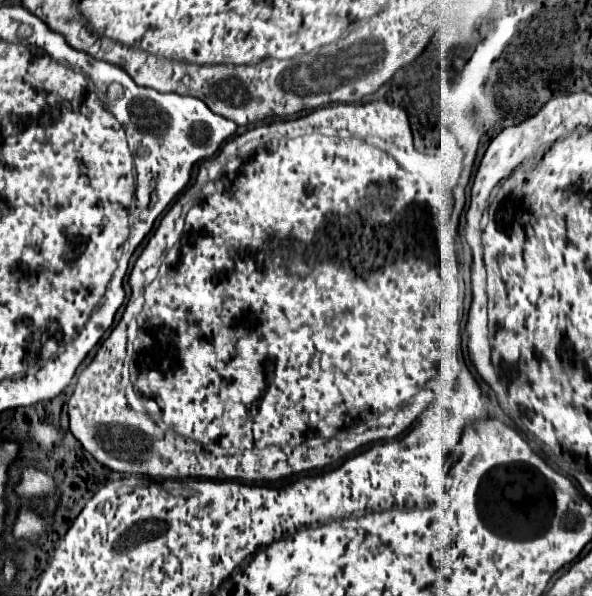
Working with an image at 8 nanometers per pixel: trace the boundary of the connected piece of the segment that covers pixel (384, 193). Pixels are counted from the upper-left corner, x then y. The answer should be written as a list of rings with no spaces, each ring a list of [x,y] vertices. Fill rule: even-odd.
[[[372,100],[372,102],[366,102],[366,104],[336,104],[336,106],[330,106],[330,108],[316,110],[316,112],[312,112],[312,114],[304,116],[304,118],[296,118],[296,120],[278,120],[278,122],[270,122],[270,124],[256,126],[254,130],[248,130],[248,132],[244,132],[244,134],[240,134],[240,136],[228,140],[228,142],[220,148],[220,152],[218,152],[218,156],[216,156],[216,162],[208,162],[210,158],[206,160],[207,161],[204,161],[201,165],[207,166],[208,181],[200,189],[197,195],[195,195],[194,200],[191,200],[188,189],[183,192],[186,193],[185,198],[183,198],[183,207],[189,202],[192,203],[191,208],[186,214],[184,234],[182,234],[182,236],[178,238],[178,242],[164,254],[164,260],[162,260],[162,264],[160,264],[160,270],[158,270],[156,280],[154,280],[150,286],[144,288],[144,306],[142,306],[140,314],[136,316],[136,322],[138,322],[138,336],[136,336],[136,340],[134,340],[134,358],[132,358],[132,364],[130,364],[130,382],[132,382],[132,388],[136,390],[136,394],[142,398],[144,408],[146,408],[148,414],[144,414],[144,412],[134,412],[134,410],[130,408],[128,400],[124,398],[122,390],[120,390],[122,366],[124,366],[126,348],[128,348],[128,326],[130,326],[128,322],[120,322],[120,324],[110,332],[110,336],[102,342],[102,346],[98,348],[94,360],[82,370],[82,374],[80,374],[80,378],[78,378],[78,384],[76,384],[76,388],[74,388],[74,394],[72,394],[70,402],[68,402],[70,432],[80,440],[80,444],[84,446],[84,450],[88,450],[88,452],[96,458],[96,462],[100,462],[102,466],[106,466],[106,468],[110,468],[110,470],[114,470],[114,472],[142,474],[142,476],[152,476],[152,478],[160,478],[160,480],[168,480],[168,478],[178,478],[178,480],[182,480],[182,478],[208,478],[208,480],[240,480],[240,482],[248,482],[248,484],[278,482],[278,480],[288,478],[288,476],[294,476],[294,474],[304,474],[304,472],[310,472],[310,470],[322,470],[322,468],[326,468],[326,466],[338,462],[340,458],[352,454],[352,452],[358,450],[360,446],[366,446],[366,444],[372,444],[372,442],[378,442],[378,440],[392,440],[392,438],[396,438],[398,434],[402,434],[402,432],[420,416],[420,412],[426,408],[426,406],[410,406],[408,400],[410,400],[412,396],[416,396],[416,394],[426,386],[426,382],[432,380],[432,378],[436,376],[438,348],[436,348],[436,340],[434,340],[434,336],[432,336],[432,330],[434,330],[434,328],[430,328],[430,326],[426,328],[426,322],[428,322],[428,316],[434,314],[432,310],[436,310],[436,294],[438,294],[438,288],[440,288],[440,284],[442,284],[442,278],[440,278],[440,248],[438,248],[438,242],[436,242],[436,240],[440,238],[440,232],[444,232],[444,238],[452,238],[450,234],[446,234],[446,230],[450,230],[450,228],[446,228],[446,226],[448,226],[448,222],[450,222],[450,214],[452,214],[452,206],[454,206],[454,198],[452,198],[452,192],[450,192],[450,190],[442,192],[442,198],[440,198],[440,202],[436,204],[434,210],[432,210],[432,198],[430,198],[430,194],[426,196],[428,200],[418,200],[418,192],[416,192],[416,166],[418,166],[418,162],[440,162],[440,160],[438,160],[436,156],[418,154],[418,152],[414,150],[414,144],[412,144],[412,130],[410,130],[410,122],[408,122],[406,112],[404,112],[402,108],[398,108],[396,104],[386,102],[386,100]],[[308,120],[314,120],[316,126],[332,126],[332,128],[336,128],[336,130],[348,130],[352,136],[350,136],[350,138],[340,138],[340,136],[326,136],[326,134],[320,134],[320,132],[312,132],[312,134],[298,134],[298,132],[294,132],[296,126],[300,128],[300,124],[302,124],[302,122],[308,122]],[[366,138],[380,138],[380,140],[384,140],[386,144],[384,144],[384,148],[378,148],[378,146],[366,142]],[[340,246],[342,246],[342,248],[344,248],[344,246],[346,246],[346,248],[356,248],[356,250],[354,250],[354,254],[352,254],[352,252],[340,254],[340,252],[338,252]],[[266,310],[272,310],[272,312],[274,312],[274,310],[280,310],[280,314],[282,314],[280,322],[276,322],[276,324],[260,324],[260,322],[258,322],[258,314],[266,314]],[[148,416],[160,418],[174,434],[178,434],[178,436],[184,438],[184,440],[192,440],[192,442],[180,442],[180,438],[172,438],[172,432],[164,432],[164,430],[160,430],[158,426],[152,426],[152,418],[148,418]],[[208,446],[216,446],[216,452],[212,454],[212,452],[208,450]]]

